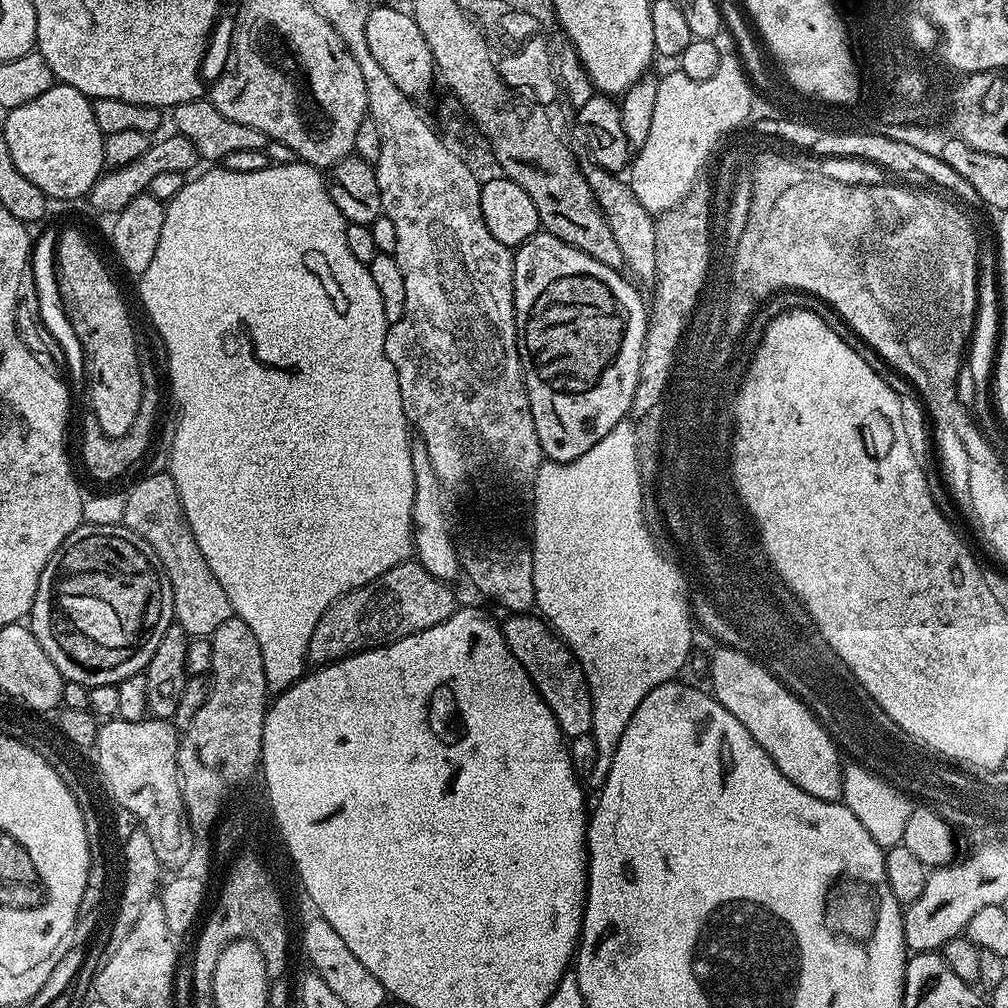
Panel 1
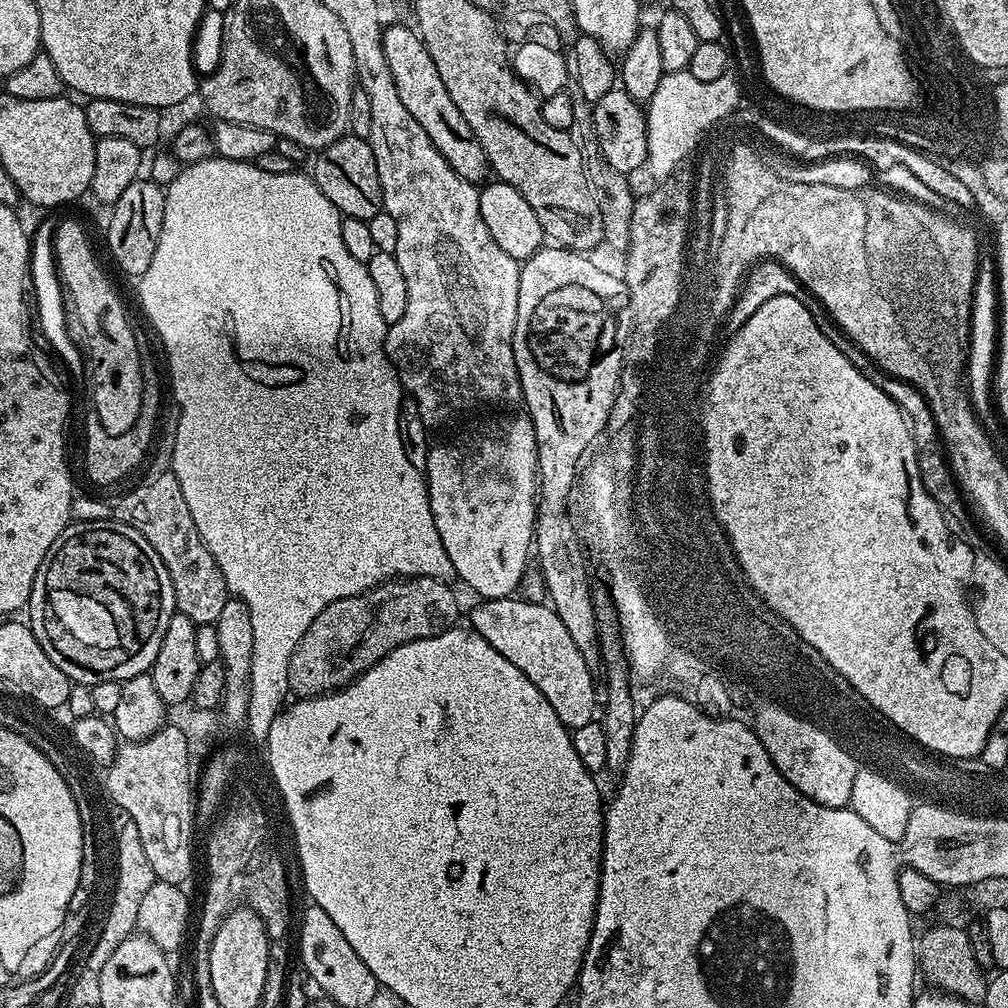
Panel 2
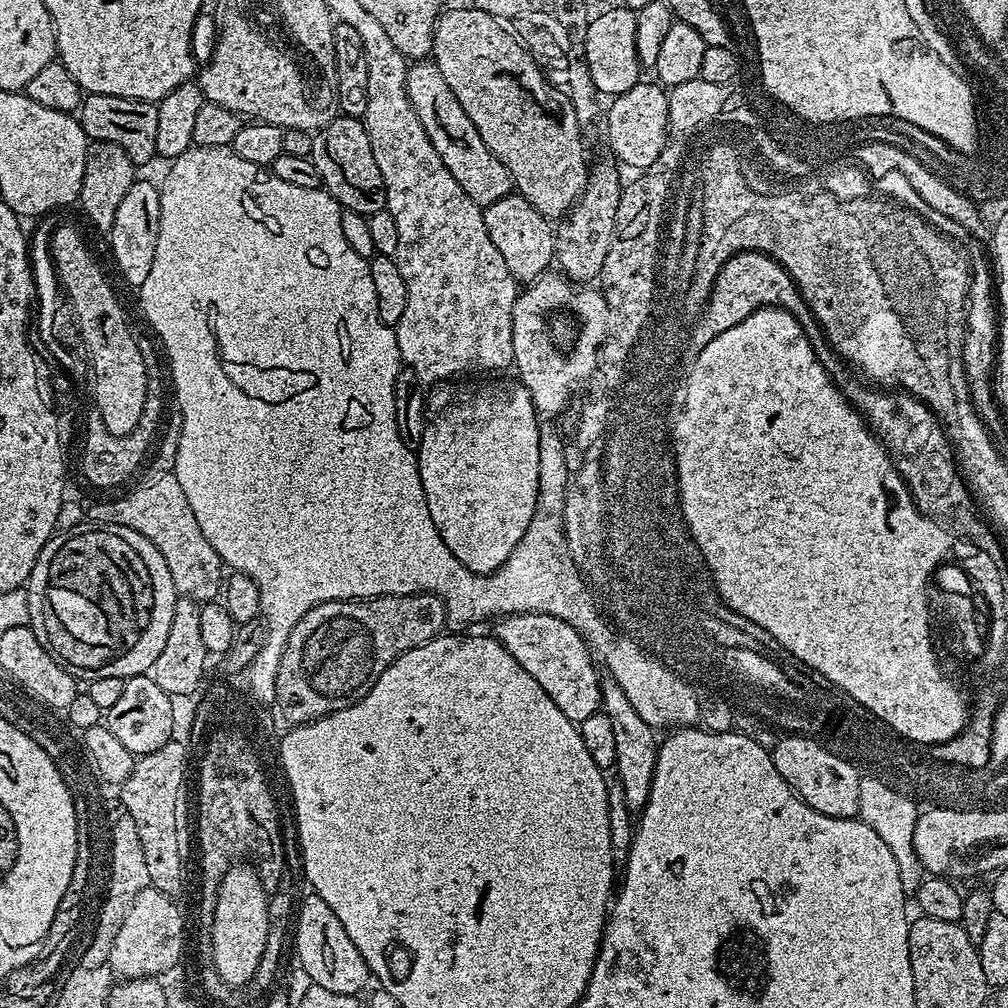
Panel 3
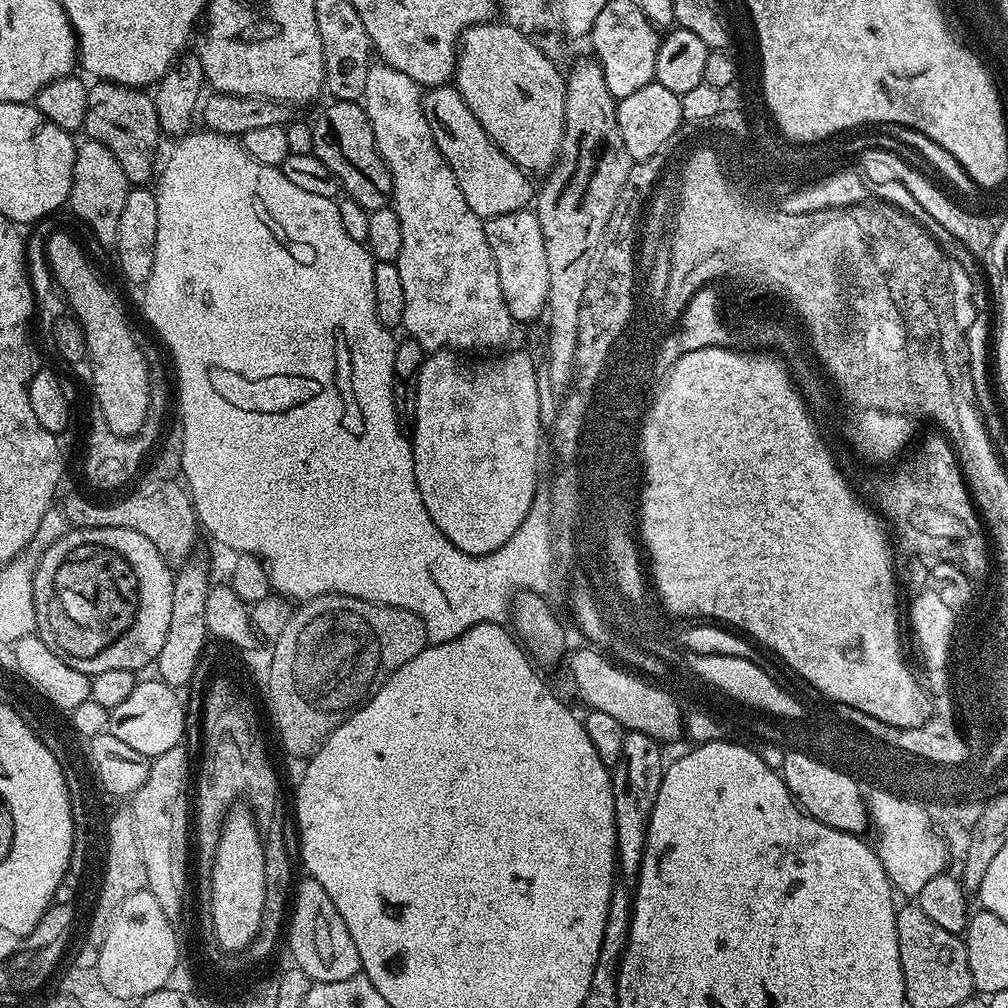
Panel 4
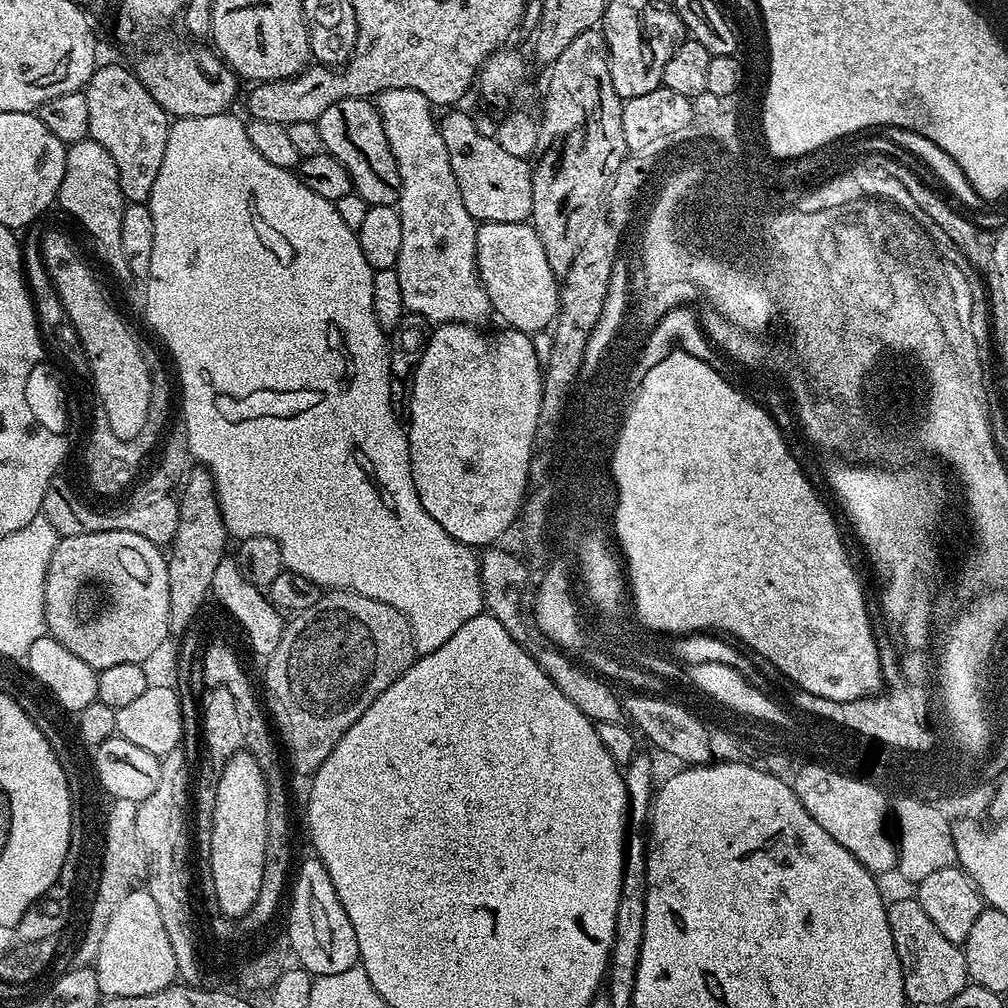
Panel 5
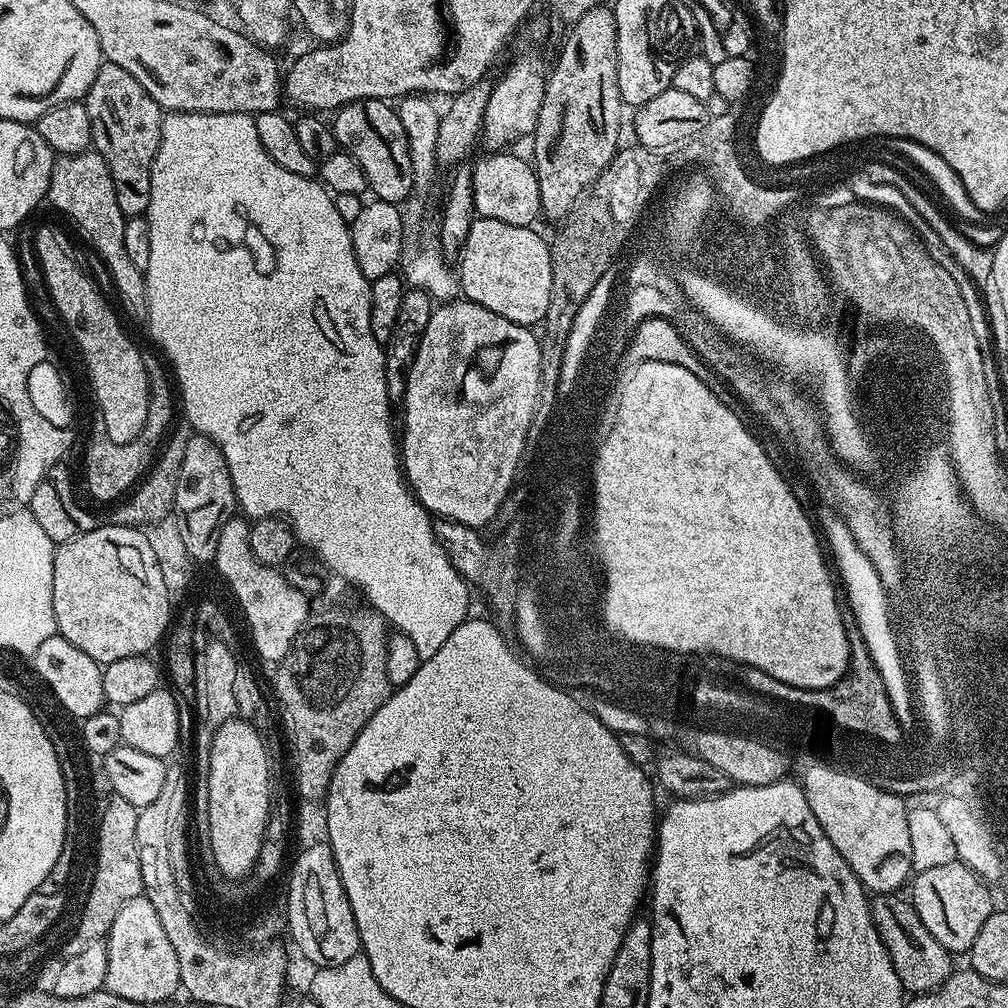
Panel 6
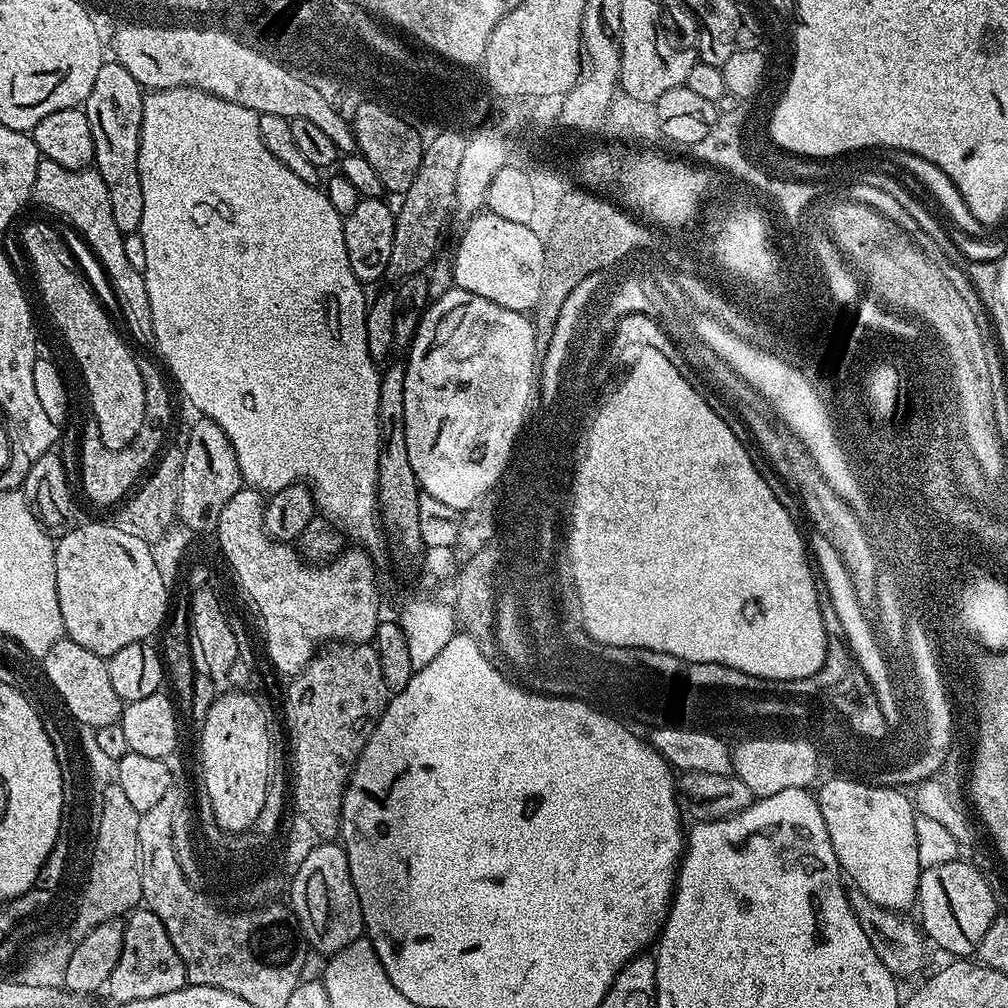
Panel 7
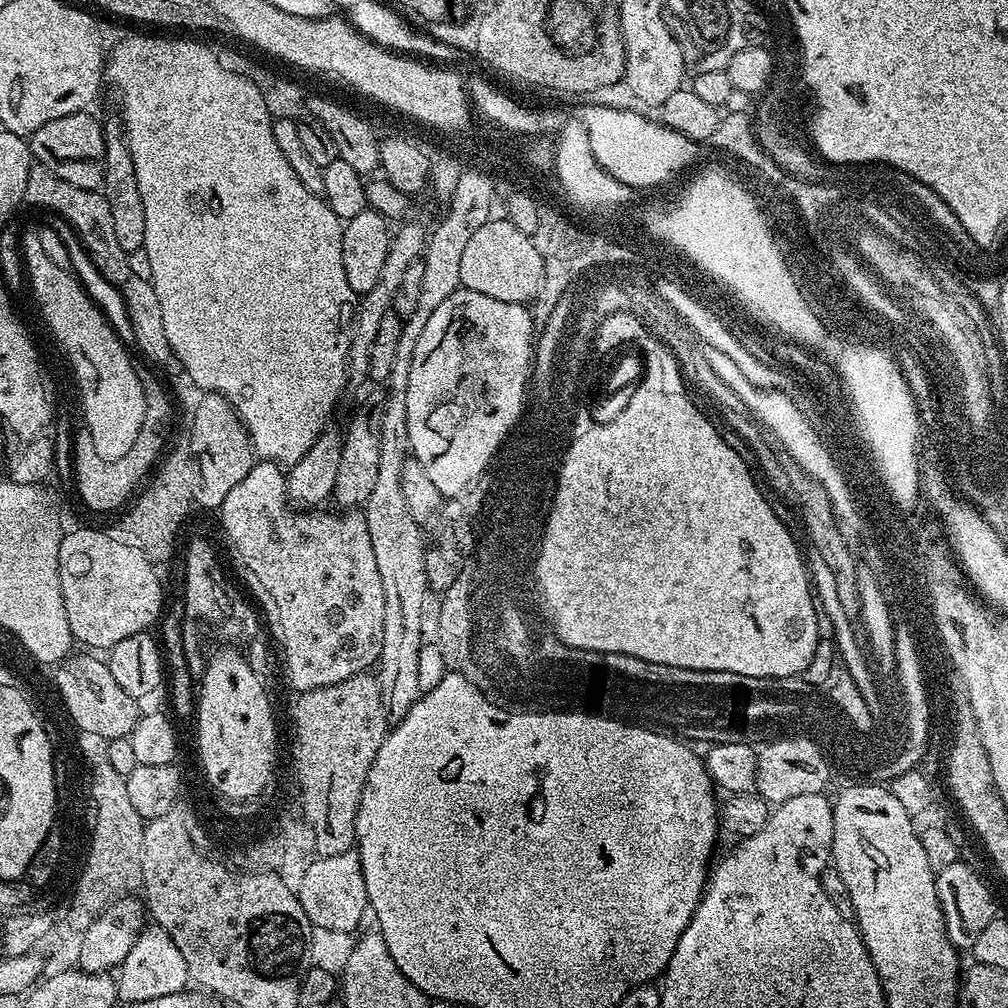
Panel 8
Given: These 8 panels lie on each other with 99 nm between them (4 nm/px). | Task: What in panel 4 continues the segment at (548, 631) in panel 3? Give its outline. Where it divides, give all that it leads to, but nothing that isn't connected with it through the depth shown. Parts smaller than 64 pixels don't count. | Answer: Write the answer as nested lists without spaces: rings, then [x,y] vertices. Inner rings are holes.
[[[585,646],[571,653],[570,678],[576,692],[588,703],[589,709],[597,708],[602,714],[611,714],[618,718],[629,732],[650,734],[650,738],[661,742],[676,740],[686,728],[685,713],[680,713],[677,697],[667,689],[645,687],[643,678],[632,670],[617,666],[603,651],[592,646]]]

